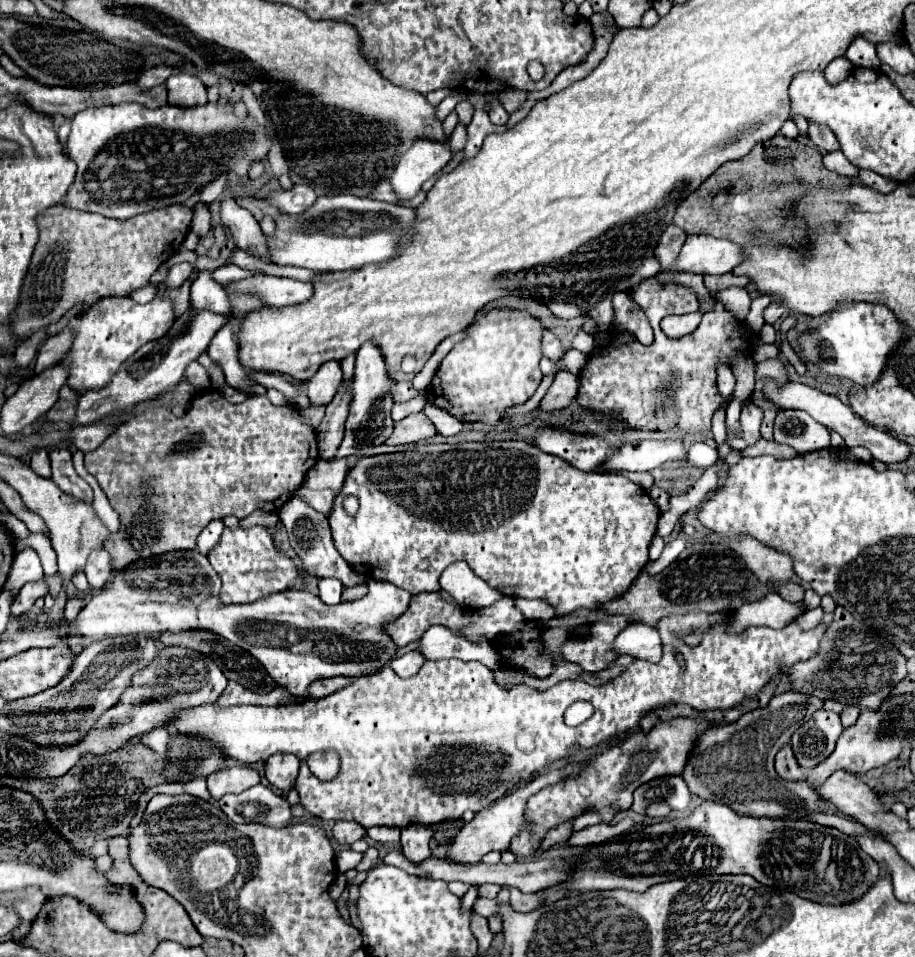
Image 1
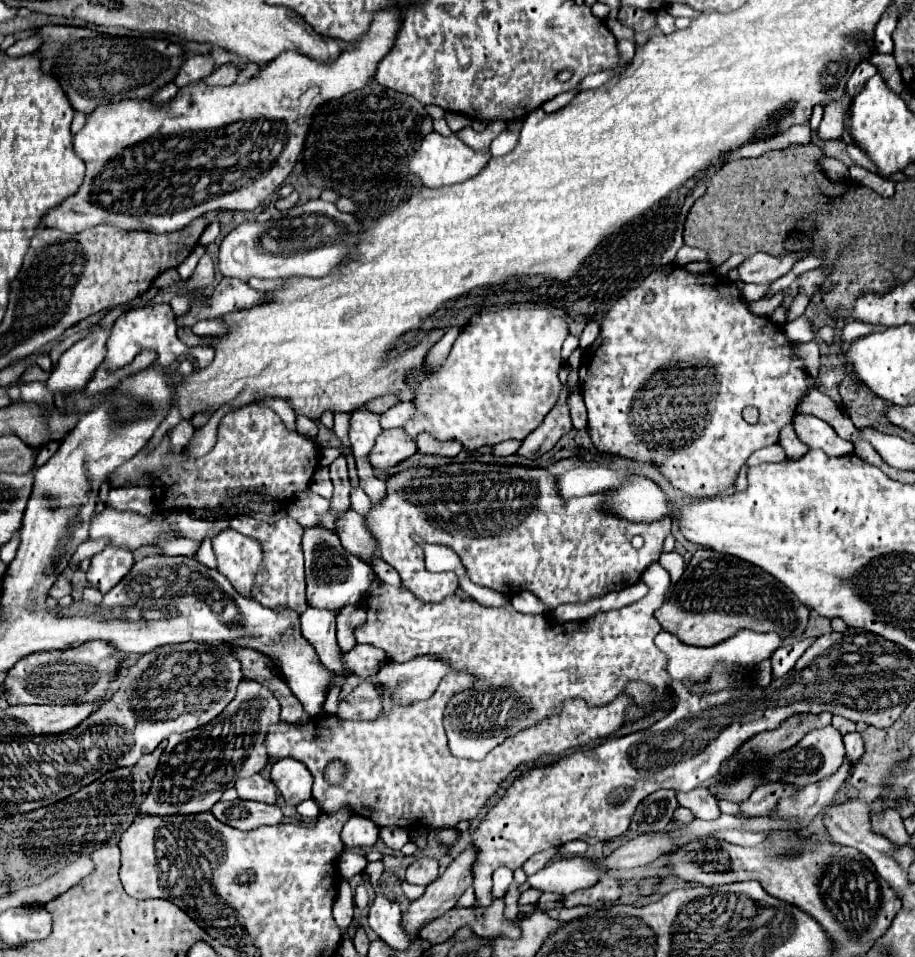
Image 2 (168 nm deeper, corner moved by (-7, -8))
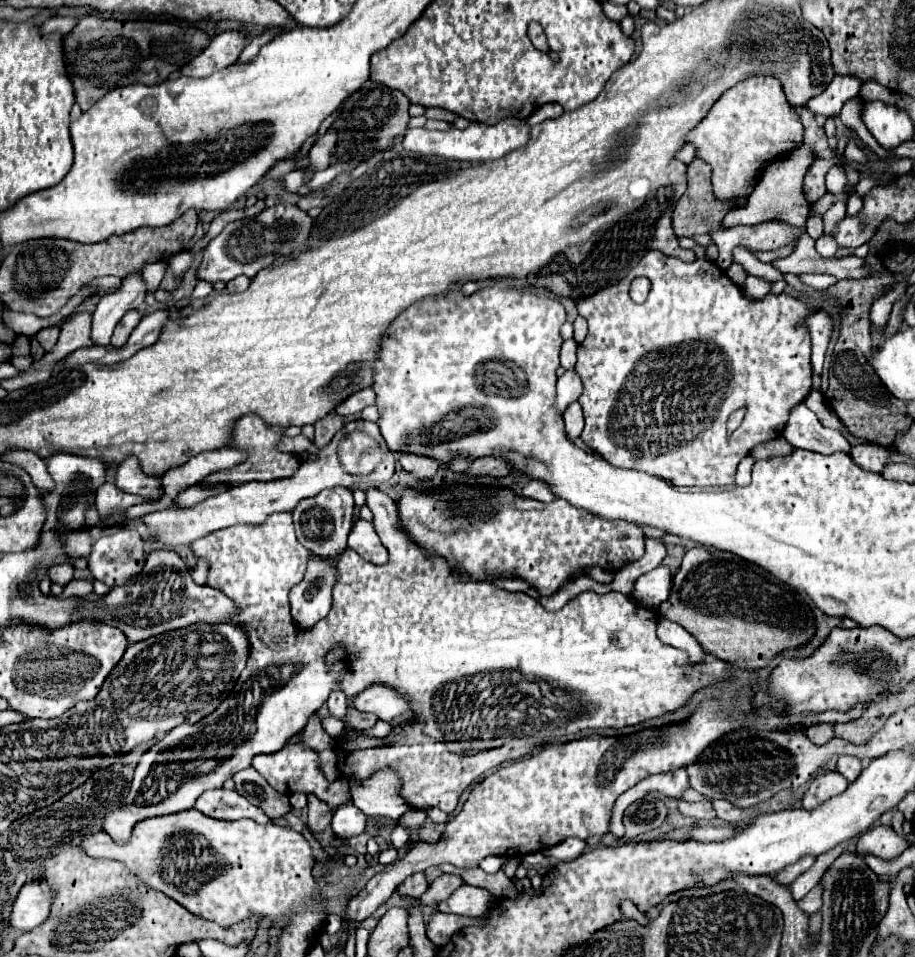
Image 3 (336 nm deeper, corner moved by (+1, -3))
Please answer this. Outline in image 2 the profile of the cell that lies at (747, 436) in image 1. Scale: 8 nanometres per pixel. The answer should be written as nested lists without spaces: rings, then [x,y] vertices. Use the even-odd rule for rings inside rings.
[[[669,264],[667,268],[659,268],[659,270],[651,272],[651,276],[647,276],[647,280],[643,280],[643,284],[639,284],[637,288],[627,292],[627,296],[621,296],[619,302],[615,302],[615,306],[607,312],[607,316],[603,318],[603,324],[601,324],[599,338],[583,352],[583,362],[579,368],[579,386],[581,386],[585,406],[587,406],[589,436],[593,440],[593,444],[597,446],[597,450],[609,452],[609,454],[619,454],[619,456],[625,456],[631,460],[653,462],[655,466],[661,468],[663,476],[669,478],[669,482],[675,488],[679,488],[683,494],[697,496],[697,498],[705,498],[705,496],[709,498],[709,496],[717,496],[723,490],[727,490],[729,486],[733,486],[735,476],[739,474],[739,468],[747,462],[747,458],[755,450],[777,442],[779,430],[793,420],[795,406],[799,404],[801,396],[807,392],[805,376],[807,376],[807,370],[805,370],[803,362],[793,356],[793,344],[785,338],[783,328],[773,324],[769,318],[759,318],[759,316],[751,314],[747,310],[743,294],[733,286],[733,282],[729,278],[719,278],[713,274],[691,276],[689,272],[683,272],[683,268],[679,264]],[[675,372],[713,372],[713,380],[711,382],[699,380],[693,384],[669,384],[669,380]],[[745,406],[755,406],[759,410],[757,424],[751,426],[743,420],[741,412]]]

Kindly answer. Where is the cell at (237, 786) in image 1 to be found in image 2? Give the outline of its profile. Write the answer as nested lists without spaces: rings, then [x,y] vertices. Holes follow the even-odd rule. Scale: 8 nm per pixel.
[[[253,774],[249,778],[239,778],[235,782],[237,798],[241,800],[257,800],[257,802],[267,802],[273,804],[277,796],[277,788],[271,780],[263,778],[261,774]]]

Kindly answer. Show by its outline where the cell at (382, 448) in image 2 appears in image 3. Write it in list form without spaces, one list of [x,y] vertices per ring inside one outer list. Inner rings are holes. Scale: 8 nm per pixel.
[[[369,423],[369,431],[375,431],[375,439],[381,447],[383,453],[383,461],[379,463],[379,467],[367,475],[367,477],[359,477],[359,475],[349,475],[343,471],[339,457],[337,457],[337,441],[339,435],[333,437],[333,441],[329,445],[325,445],[323,449],[317,451],[317,459],[315,461],[305,461],[299,465],[299,471],[295,471],[291,477],[285,479],[277,479],[277,481],[269,481],[269,483],[259,483],[259,481],[251,481],[251,483],[241,483],[235,485],[231,489],[227,489],[221,495],[209,497],[193,507],[185,507],[185,509],[165,509],[165,511],[155,511],[143,517],[143,523],[149,531],[157,533],[157,541],[163,545],[191,545],[195,539],[201,539],[217,529],[225,529],[237,523],[251,523],[251,525],[259,525],[263,523],[271,513],[279,513],[279,511],[293,511],[295,505],[301,499],[307,497],[315,497],[325,489],[333,489],[337,485],[347,487],[347,489],[361,489],[367,491],[373,485],[381,485],[387,483],[393,473],[395,473],[395,461],[397,455],[391,455],[391,451],[387,449],[379,429],[375,423]]]

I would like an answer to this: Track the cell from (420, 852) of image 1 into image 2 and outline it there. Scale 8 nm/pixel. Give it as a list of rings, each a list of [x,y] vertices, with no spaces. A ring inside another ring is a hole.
[[[421,856],[421,858],[417,858],[417,860],[407,868],[407,876],[405,876],[405,878],[407,878],[411,884],[423,884],[423,886],[427,886],[427,884],[431,884],[431,880],[437,878],[437,868],[439,868],[439,864],[437,864],[435,858]]]

